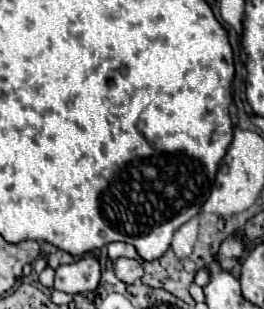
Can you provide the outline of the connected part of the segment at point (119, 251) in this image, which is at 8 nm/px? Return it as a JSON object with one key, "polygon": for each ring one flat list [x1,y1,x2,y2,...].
{"polygon":[[110,242,108,244,108,256,110,260,116,260,120,256,126,256,126,258,138,258,138,252,132,244,126,244,126,242]]}

